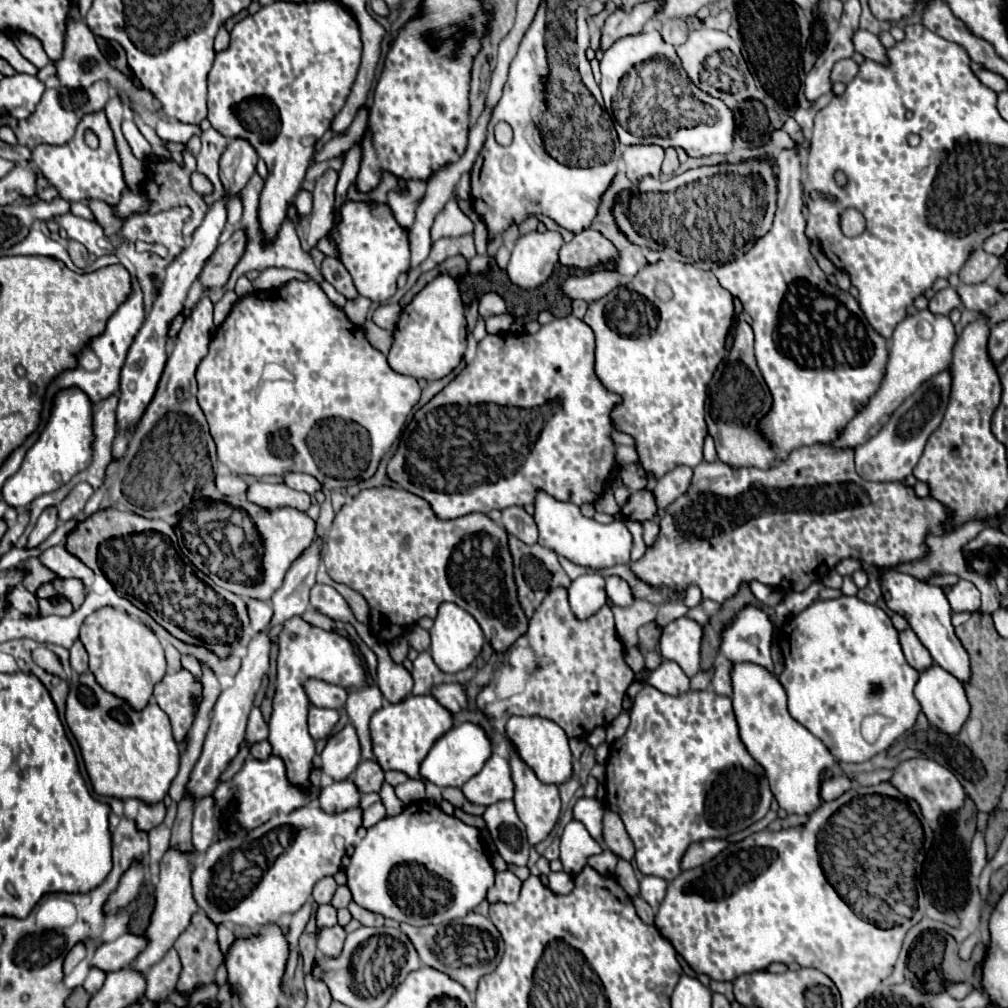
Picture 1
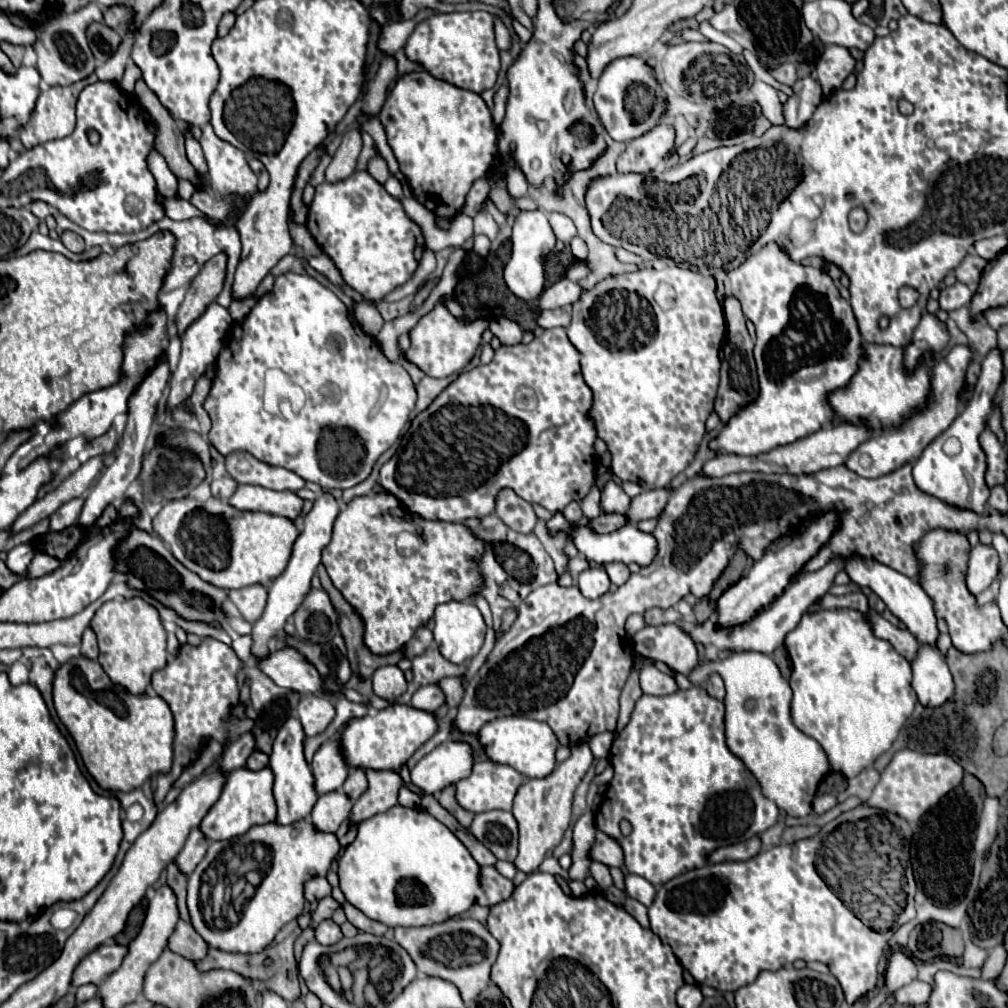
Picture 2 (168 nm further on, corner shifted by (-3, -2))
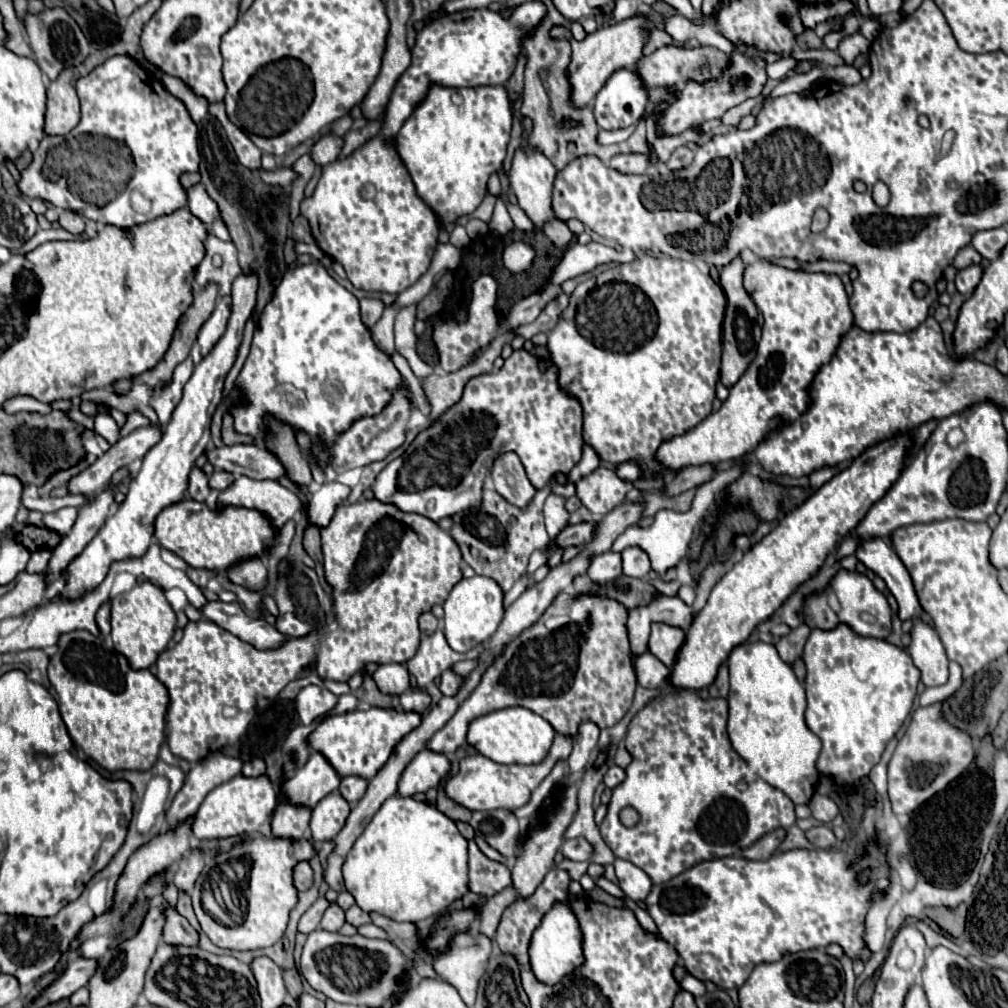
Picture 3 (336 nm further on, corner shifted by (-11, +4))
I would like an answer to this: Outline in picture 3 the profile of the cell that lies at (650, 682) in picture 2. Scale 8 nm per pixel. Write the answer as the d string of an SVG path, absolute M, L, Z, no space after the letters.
M643 653L639 657L635 657L635 675L637 675L637 683L641 687L647 689L659 689L667 683L669 677L669 669L651 653Z

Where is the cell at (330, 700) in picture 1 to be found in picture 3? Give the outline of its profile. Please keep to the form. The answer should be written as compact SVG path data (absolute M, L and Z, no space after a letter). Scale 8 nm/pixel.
M209 601L205 603L201 613L205 619L211 619L219 627L227 629L229 633L251 643L257 649L273 649L279 647L283 641L287 641L287 637L279 633L273 625L255 615L249 615L239 601L233 603Z

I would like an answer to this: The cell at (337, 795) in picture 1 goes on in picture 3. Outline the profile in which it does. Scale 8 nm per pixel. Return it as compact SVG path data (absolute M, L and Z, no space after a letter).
M339 791L323 797L323 801L319 801L311 811L309 825L311 825L313 841L321 843L321 841L335 839L335 835L343 829L349 811L351 811L351 805L339 795Z

